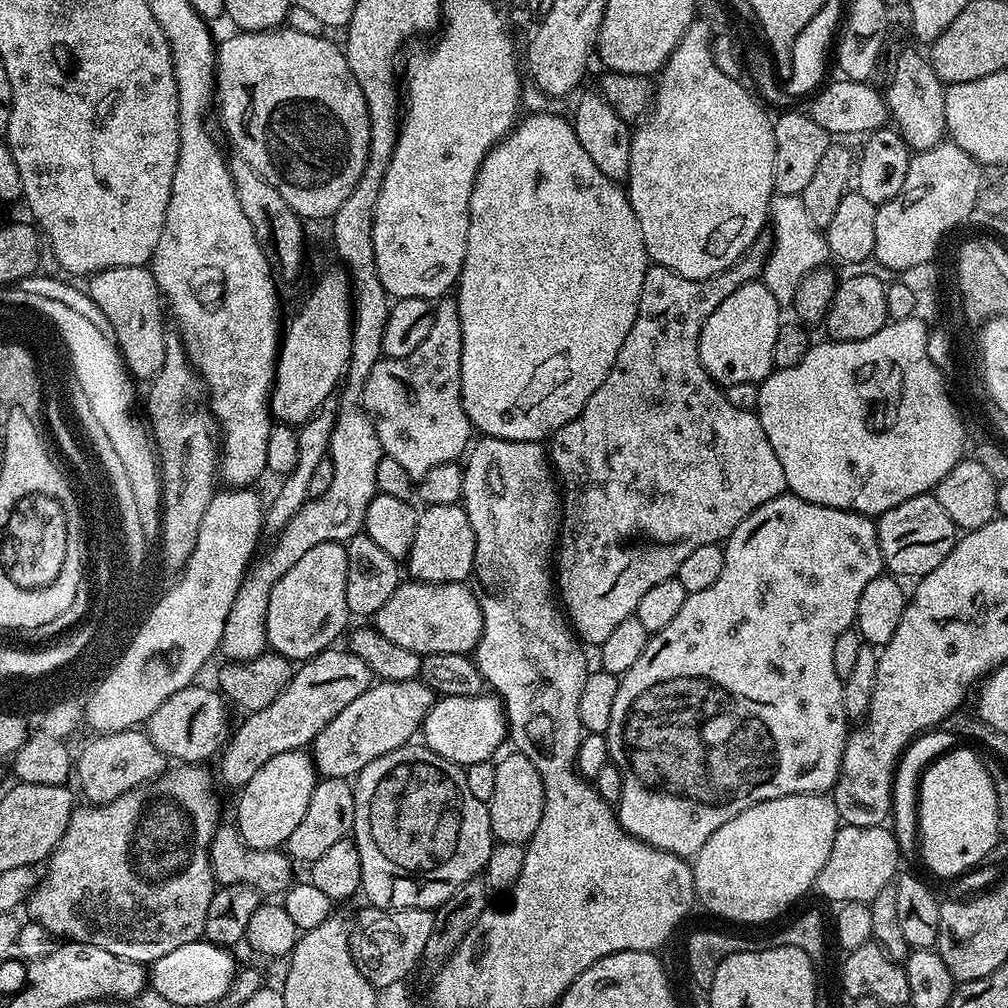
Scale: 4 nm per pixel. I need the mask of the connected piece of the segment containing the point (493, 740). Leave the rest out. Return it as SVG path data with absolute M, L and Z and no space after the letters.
M492 694L437 699L424 719L423 736L423 747L461 766L477 764L483 760L491 761L501 751L500 743L503 740L505 743L508 736L503 703Z

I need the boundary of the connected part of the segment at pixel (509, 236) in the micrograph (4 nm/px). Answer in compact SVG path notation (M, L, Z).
M554 113L525 115L503 140L500 140L484 155L484 161L476 175L474 190L470 194L466 258L460 271L458 291L455 293L454 299L458 306L460 321L462 322L462 378L460 379L460 401L466 410L468 420L472 424L473 429L475 429L477 433L485 436L493 436L494 438L502 438L503 440L513 440L514 442L530 442L531 440L535 440L537 442L544 442L552 437L562 426L566 426L566 422L573 420L575 416L584 409L586 402L590 402L590 394L594 394L594 390L598 390L598 386L602 386L602 382L606 382L606 374L610 374L610 366L614 366L614 362L618 358L618 350L622 350L622 342L626 342L626 334L630 334L630 326L634 326L634 318L638 314L638 302L642 294L642 278L646 278L646 270L648 267L650 267L648 251L642 242L640 223L634 214L632 204L628 200L627 191L625 191L617 181L606 178L606 174L602 174L602 170L598 170L598 166L594 166L594 161L590 158L590 154L586 154L586 150L582 150L582 142L578 142L578 134L572 129L571 119Z

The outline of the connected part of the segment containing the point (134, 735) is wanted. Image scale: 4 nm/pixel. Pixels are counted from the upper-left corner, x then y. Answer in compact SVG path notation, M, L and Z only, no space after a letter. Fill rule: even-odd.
M139 727L121 732L106 732L91 737L93 740L74 760L74 776L80 779L80 788L89 805L108 804L114 798L126 794L126 790L157 780L166 770L166 757L154 742L150 742L147 731Z

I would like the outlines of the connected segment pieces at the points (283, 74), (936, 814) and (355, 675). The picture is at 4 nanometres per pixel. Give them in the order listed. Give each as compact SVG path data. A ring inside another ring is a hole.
M287 26L271 28L265 32L241 32L233 31L233 36L228 36L219 41L216 50L216 94L218 112L220 108L220 120L224 123L224 132L228 140L233 144L235 155L242 157L282 198L291 206L297 215L305 221L327 221L346 202L350 190L354 190L354 182L362 178L362 166L366 166L368 147L370 146L370 118L366 110L366 98L362 98L362 86L358 86L358 78L354 78L354 70L350 70L350 62L344 57L344 49L339 43L327 40L324 34L302 34L302 30L294 30Z
M953 747L943 752L923 769L918 789L918 811L920 813L920 830L918 833L918 856L936 876L960 876L967 868L975 864L984 864L991 848L1002 836L998 798L994 782L988 773L989 765L980 761L976 752L968 748Z
M326 649L315 657L303 661L295 669L291 682L286 685L278 698L274 698L274 702L270 702L270 706L266 706L257 712L247 713L243 717L245 720L237 728L235 725L234 731L229 735L218 756L218 761L220 760L219 783L221 780L226 787L239 790L244 787L246 782L250 782L250 778L254 778L257 770L262 766L266 766L266 762L270 762L270 758L274 758L274 754L301 751L309 747L313 738L321 732L323 726L328 725L350 702L354 702L359 694L364 693L368 687L371 687L374 677L369 670L368 664L353 655L351 651L344 650L344 652L340 652L336 649Z

